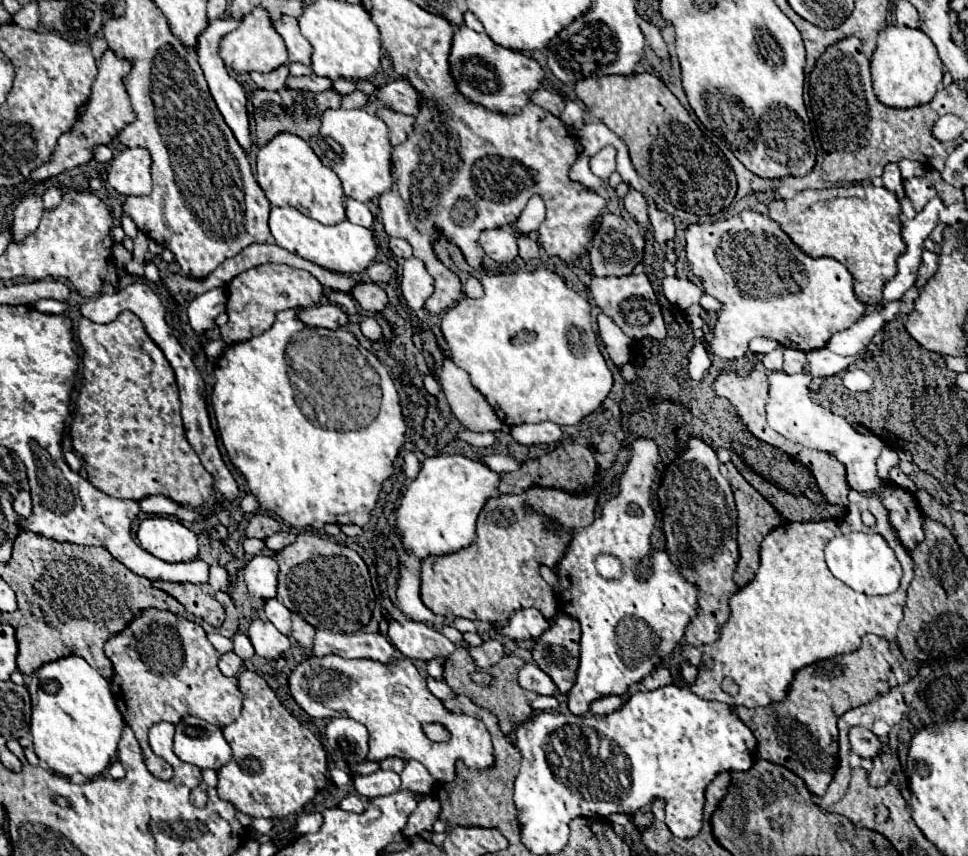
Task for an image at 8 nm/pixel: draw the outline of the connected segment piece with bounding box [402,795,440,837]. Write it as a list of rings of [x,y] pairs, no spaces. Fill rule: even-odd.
[[[426,797],[418,803],[418,807],[412,811],[412,815],[408,817],[408,825],[404,827],[404,835],[406,837],[414,837],[420,835],[422,831],[430,831],[434,821],[438,819],[438,811],[440,811],[440,803],[436,797]]]

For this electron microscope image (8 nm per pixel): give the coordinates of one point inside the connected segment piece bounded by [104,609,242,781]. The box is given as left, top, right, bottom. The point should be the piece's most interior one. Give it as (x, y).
(165, 668)

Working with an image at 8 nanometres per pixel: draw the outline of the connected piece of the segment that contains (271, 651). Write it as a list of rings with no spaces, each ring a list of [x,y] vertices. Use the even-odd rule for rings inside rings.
[[[254,619],[250,623],[248,637],[256,649],[256,655],[260,655],[268,661],[278,659],[284,651],[288,651],[292,647],[288,635],[280,633],[270,621],[262,621],[262,619]]]

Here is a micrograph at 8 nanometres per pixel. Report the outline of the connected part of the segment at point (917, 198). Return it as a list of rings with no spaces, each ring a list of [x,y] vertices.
[[[912,177],[912,179],[906,179],[904,181],[904,189],[906,189],[906,195],[910,197],[912,201],[912,207],[920,213],[926,203],[936,195],[936,189],[932,189],[932,183],[926,179],[926,177]]]

